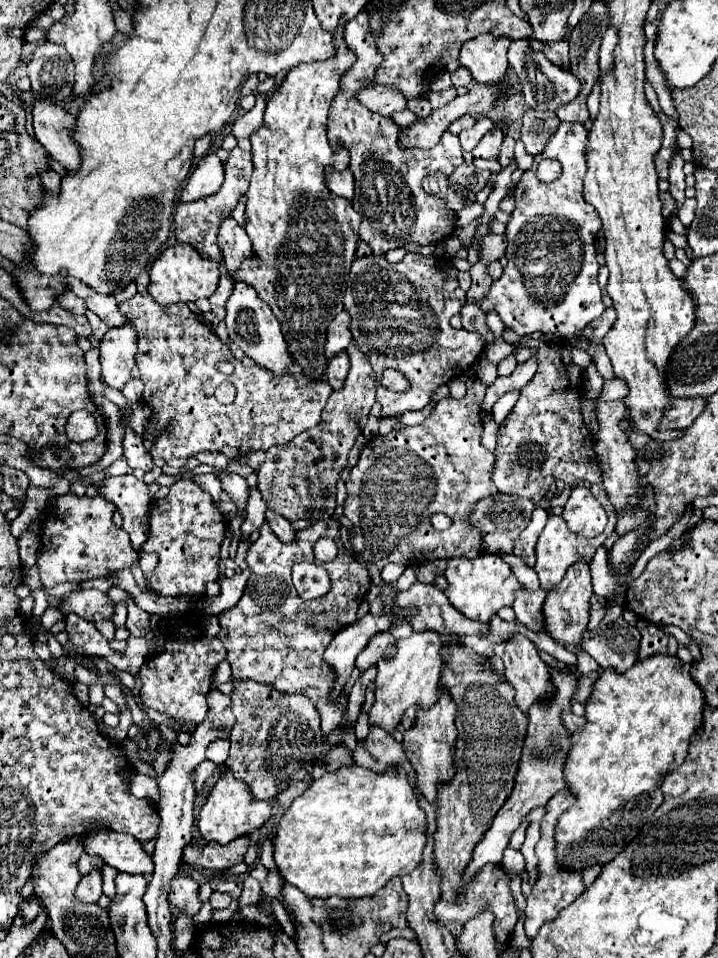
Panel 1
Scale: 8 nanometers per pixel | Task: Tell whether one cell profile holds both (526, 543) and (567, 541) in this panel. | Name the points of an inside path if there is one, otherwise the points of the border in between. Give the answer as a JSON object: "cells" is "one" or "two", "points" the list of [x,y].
{"cells":"two","points":[[533,566],[536,562],[535,550],[538,542],[538,537],[540,537],[540,533],[542,533],[544,527],[547,525],[549,515]]}

